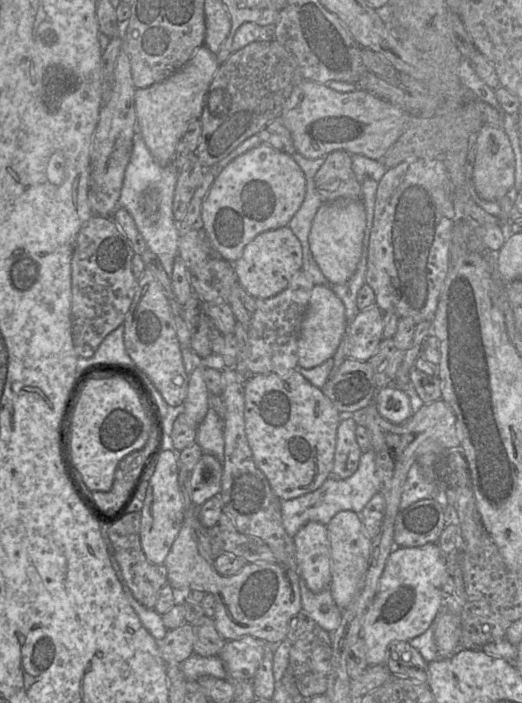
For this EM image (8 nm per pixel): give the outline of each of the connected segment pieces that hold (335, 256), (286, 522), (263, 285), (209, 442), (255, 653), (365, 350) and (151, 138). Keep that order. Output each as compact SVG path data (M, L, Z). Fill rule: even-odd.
M362 200L323 203L317 210L309 233L309 247L323 275L332 284L343 284L356 271L362 255L366 212Z
M373 448L362 453L355 473L346 479L329 477L318 489L290 500L281 501L283 527L293 537L307 522L316 521L325 526L340 511L361 513L368 501L379 492Z
M287 226L267 230L255 236L233 263L238 282L255 299L267 299L282 292L302 269L302 246Z
M209 408L198 424L196 442L204 453L212 454L222 464L224 460L224 421L213 408Z
M252 636L226 641L219 653L227 673L225 680L252 681L265 650L266 643Z
M376 306L358 311L347 324L346 358L368 361L383 340L383 312Z
M202 45L194 51L184 66L170 77L150 87L136 89L137 131L143 137L153 158L161 166L173 163L177 144L188 125L200 119L204 97L219 66L216 54Z

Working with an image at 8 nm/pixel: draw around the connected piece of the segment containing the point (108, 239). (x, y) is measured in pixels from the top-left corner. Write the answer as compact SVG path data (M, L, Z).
M92 215L79 230L71 259L71 333L79 358L92 357L103 339L123 325L137 289L137 280L132 272L134 255L127 238L112 217Z

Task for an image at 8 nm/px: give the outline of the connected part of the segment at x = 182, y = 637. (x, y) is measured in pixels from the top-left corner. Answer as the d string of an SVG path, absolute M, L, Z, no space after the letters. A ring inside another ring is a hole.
M189 623L167 631L165 637L158 642L158 647L166 664L181 665L193 654L194 648L194 627Z

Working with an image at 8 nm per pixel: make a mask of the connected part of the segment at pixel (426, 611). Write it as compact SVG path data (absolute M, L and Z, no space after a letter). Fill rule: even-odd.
M437 543L393 548L379 579L376 594L362 618L361 637L369 666L385 665L390 643L409 642L431 626L443 608L441 586L448 573L448 558Z

